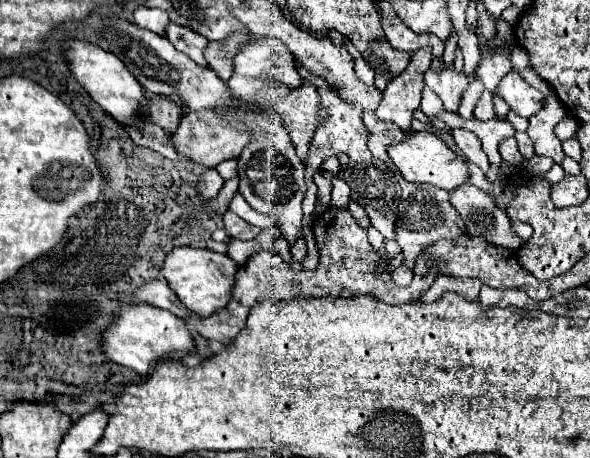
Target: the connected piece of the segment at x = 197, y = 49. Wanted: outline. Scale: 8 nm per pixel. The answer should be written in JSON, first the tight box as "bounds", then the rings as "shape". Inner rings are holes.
{"bounds":[166,22,208,66],"shape":[[[170,22],[166,26],[166,38],[178,48],[178,52],[190,56],[198,66],[208,66],[204,58],[204,48],[208,40],[204,40],[204,36],[200,36],[198,32],[192,32],[190,28]]]}

